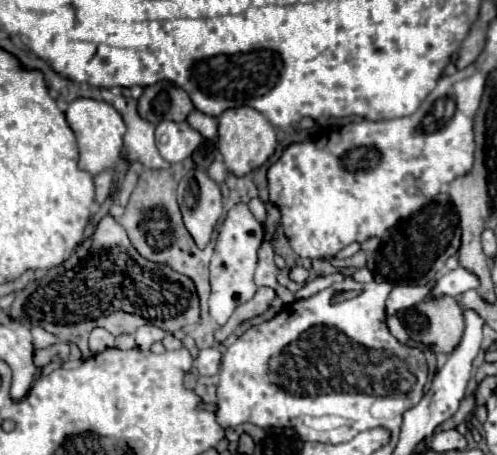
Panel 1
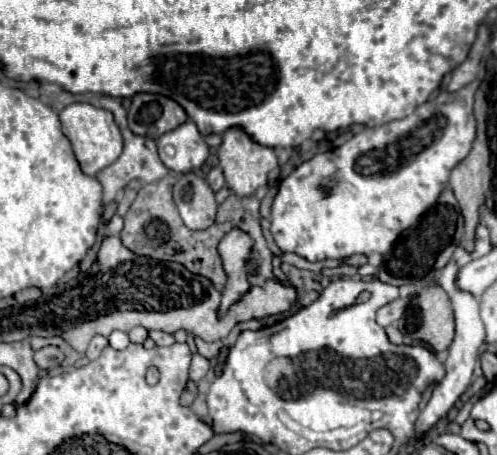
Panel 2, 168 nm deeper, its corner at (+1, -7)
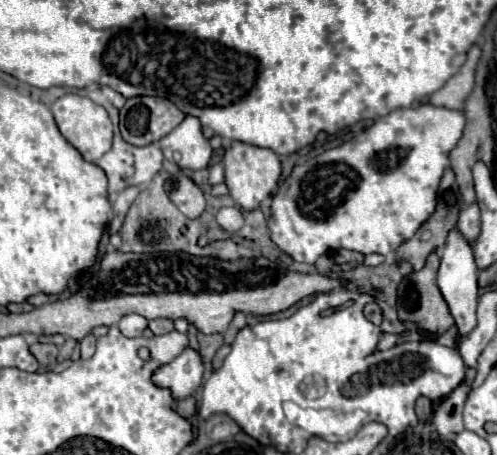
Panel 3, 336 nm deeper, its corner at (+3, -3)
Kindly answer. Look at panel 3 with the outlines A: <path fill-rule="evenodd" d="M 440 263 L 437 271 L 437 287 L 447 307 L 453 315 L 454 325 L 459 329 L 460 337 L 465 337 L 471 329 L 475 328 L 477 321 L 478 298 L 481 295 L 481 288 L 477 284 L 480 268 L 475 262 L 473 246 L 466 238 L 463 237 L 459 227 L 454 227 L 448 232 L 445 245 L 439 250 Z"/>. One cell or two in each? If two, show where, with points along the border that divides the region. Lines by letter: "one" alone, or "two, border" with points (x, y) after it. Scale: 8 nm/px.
A: one

